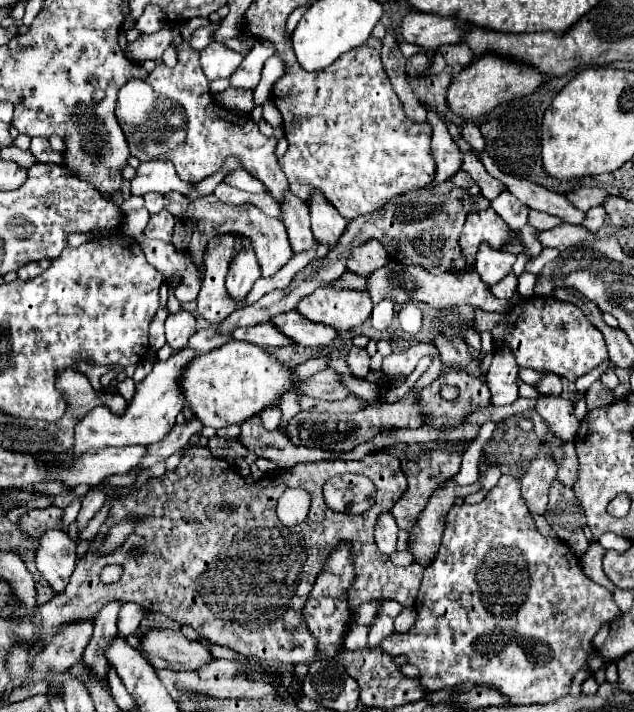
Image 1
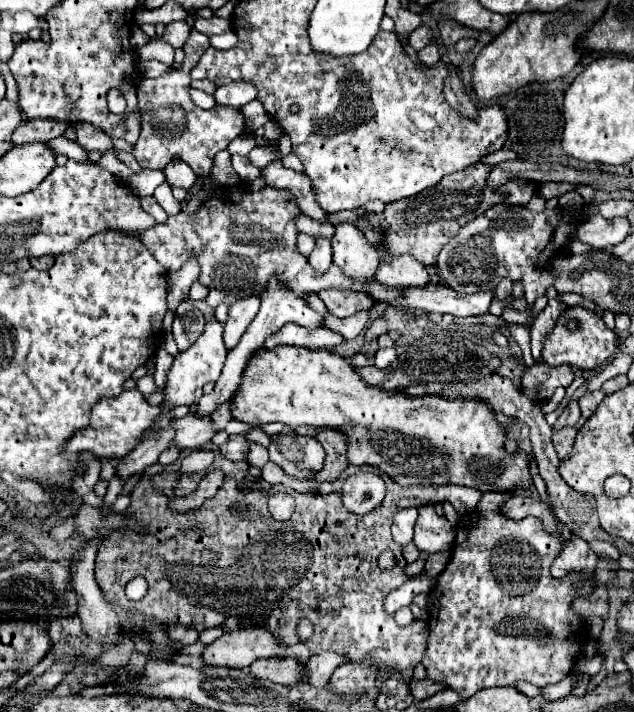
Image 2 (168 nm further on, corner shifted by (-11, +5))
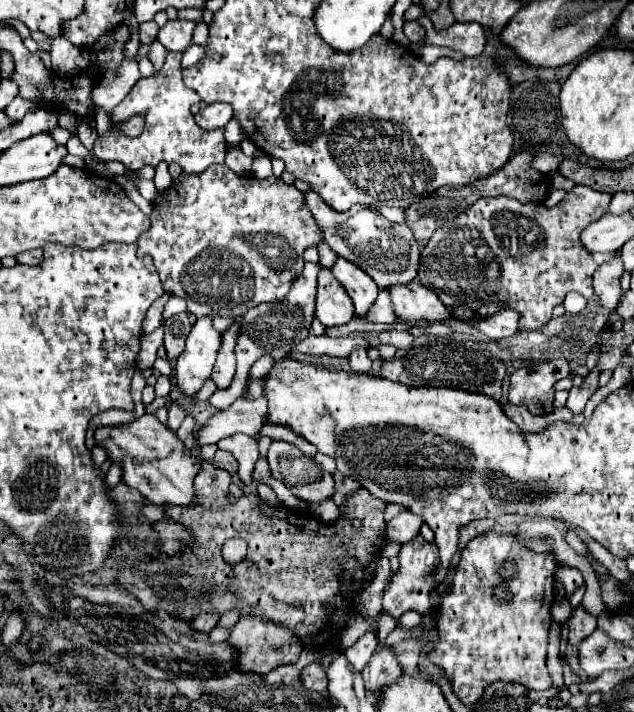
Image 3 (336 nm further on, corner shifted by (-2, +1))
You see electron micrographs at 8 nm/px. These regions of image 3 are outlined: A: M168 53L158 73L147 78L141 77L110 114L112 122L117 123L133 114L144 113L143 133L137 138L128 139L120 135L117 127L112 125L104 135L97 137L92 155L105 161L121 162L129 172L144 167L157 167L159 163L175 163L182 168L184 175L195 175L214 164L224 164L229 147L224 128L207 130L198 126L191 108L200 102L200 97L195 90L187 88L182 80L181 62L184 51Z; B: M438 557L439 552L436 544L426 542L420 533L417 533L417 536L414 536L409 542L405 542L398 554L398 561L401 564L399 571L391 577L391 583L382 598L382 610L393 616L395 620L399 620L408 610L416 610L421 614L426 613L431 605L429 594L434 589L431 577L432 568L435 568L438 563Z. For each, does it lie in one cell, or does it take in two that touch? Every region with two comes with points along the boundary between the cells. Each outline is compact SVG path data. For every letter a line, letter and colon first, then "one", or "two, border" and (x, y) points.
A: one
B: one

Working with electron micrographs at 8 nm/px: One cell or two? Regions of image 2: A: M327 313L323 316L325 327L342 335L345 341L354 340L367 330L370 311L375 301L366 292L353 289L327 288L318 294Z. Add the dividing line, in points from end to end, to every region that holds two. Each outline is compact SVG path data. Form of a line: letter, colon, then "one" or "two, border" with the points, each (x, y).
A: two, border (368, 311), (361, 310), (346, 317), (335, 317), (331, 313), (327, 313)

